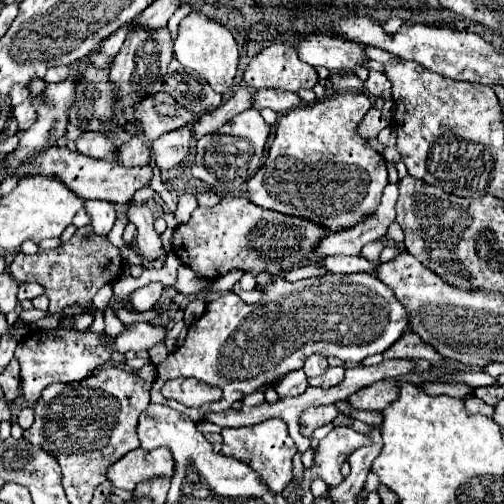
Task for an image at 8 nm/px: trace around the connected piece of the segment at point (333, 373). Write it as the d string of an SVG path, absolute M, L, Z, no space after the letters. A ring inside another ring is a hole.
M330 367L324 375L310 379L310 387L322 387L322 389L328 389L328 387L338 385L342 379L344 379L344 367Z

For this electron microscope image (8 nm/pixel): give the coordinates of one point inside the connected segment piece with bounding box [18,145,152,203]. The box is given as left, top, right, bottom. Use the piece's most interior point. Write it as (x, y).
(105, 179)

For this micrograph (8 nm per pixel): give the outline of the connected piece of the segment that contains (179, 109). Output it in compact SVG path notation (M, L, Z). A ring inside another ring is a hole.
M164 91L146 97L134 115L142 123L148 141L156 141L162 133L186 127L194 121L194 115Z

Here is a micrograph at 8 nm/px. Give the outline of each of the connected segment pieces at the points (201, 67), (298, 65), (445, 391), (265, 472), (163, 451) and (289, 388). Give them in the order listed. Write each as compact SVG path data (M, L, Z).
M190 13L188 17L182 19L178 39L174 43L174 53L184 67L196 71L202 79L206 79L216 93L226 93L226 89L232 85L240 59L238 43L232 37L232 33L224 25L208 19L202 13Z
M276 43L248 63L244 81L254 89L300 91L314 89L318 73L312 65L304 65L304 61L300 61L294 47Z
M424 383L420 387L424 389L424 393L434 395L434 397L436 395L450 395L450 397L458 397L458 399L474 389L474 387L464 385L464 383L460 383L460 385L456 385L456 383Z
M266 419L258 425L238 427L238 429L226 427L222 429L222 437L224 437L222 453L250 465L262 477L268 489L280 493L292 481L292 457L296 453L296 445L290 439L288 427L282 419Z
M138 447L116 461L112 469L108 469L108 479L118 489L134 491L142 481L150 481L156 477L172 479L174 467L176 461L172 459L172 451L168 447L158 447L148 453Z
M296 369L292 373L286 373L286 377L282 377L282 381L278 385L278 395L280 397L300 395L300 393L304 393L306 387L308 387L308 383L306 383L304 371L302 369Z

